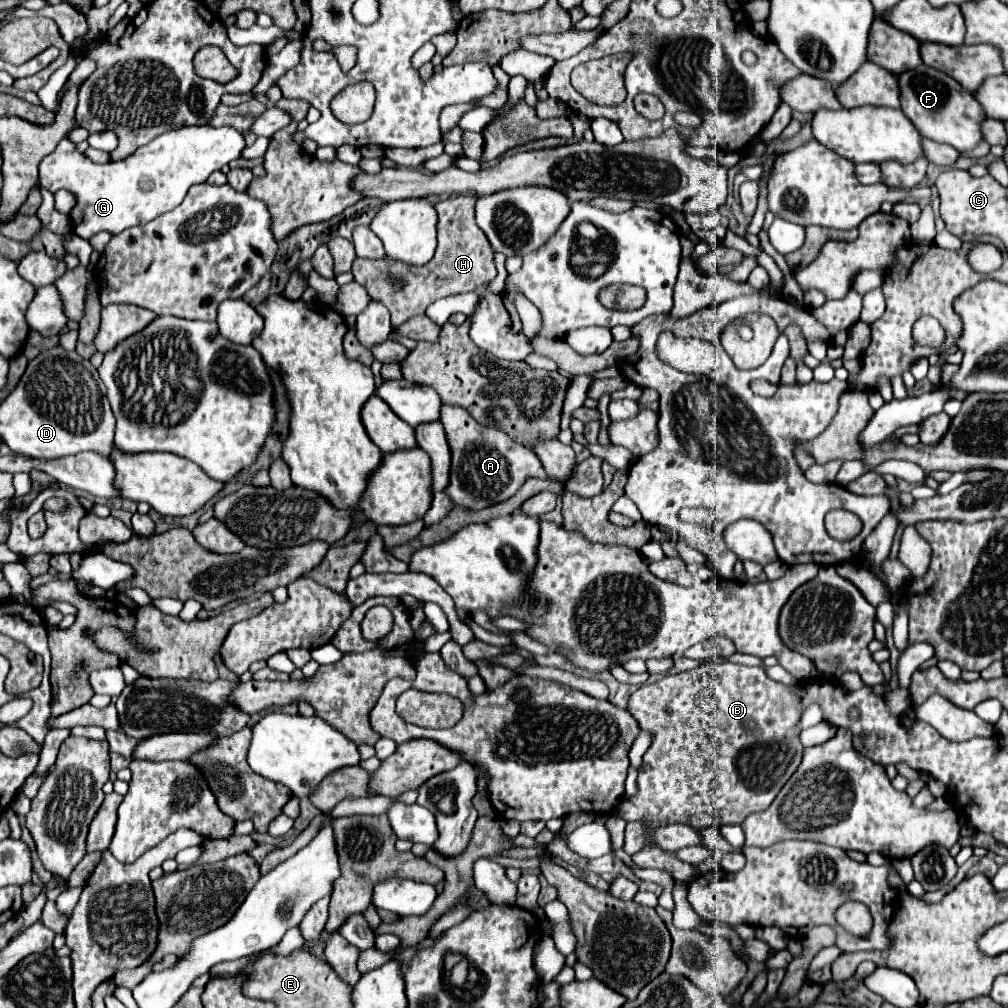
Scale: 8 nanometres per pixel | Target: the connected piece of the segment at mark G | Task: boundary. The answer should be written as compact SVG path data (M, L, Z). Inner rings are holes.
M181 127L159 135L123 161L99 165L79 153L75 145L63 137L57 149L43 157L39 165L39 185L51 193L60 189L75 193L77 205L71 211L75 235L83 239L99 231L117 235L127 227L149 223L175 209L185 199L191 185L203 183L213 171L239 159L243 149L245 139L233 127Z

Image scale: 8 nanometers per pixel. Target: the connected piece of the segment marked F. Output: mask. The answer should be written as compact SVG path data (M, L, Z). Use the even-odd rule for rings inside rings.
M919 65L909 73L899 75L901 85L901 111L911 117L911 123L919 133L931 141L953 145L957 151L973 151L981 141L981 123L987 119L985 109L973 93L963 89L953 77L941 73L929 65Z

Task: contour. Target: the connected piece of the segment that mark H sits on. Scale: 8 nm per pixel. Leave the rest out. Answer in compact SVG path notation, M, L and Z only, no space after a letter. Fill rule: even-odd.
M459 195L459 197L443 199L435 205L439 215L439 223L437 223L439 243L437 243L435 257L423 267L405 265L389 257L377 261L369 261L369 259L353 261L351 273L355 281L363 285L375 301L387 305L393 327L405 323L415 315L423 315L433 301L449 295L471 293L483 287L485 283L489 283L497 275L489 239L485 237L483 229L475 225L475 201L477 197L473 195Z

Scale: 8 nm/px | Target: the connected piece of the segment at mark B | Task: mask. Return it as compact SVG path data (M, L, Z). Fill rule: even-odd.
M707 661L691 671L667 675L651 685L641 685L631 693L627 709L653 739L643 755L643 767L639 769L639 793L633 799L625 797L615 815L625 821L639 821L649 829L669 823L685 823L695 829L739 825L749 813L763 811L773 803L775 795L801 761L797 729L799 687L797 683L781 685L771 681L761 667Z

